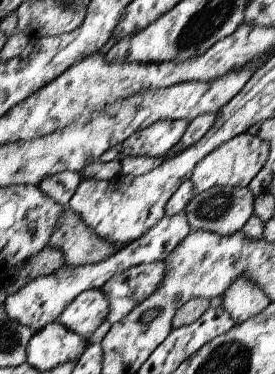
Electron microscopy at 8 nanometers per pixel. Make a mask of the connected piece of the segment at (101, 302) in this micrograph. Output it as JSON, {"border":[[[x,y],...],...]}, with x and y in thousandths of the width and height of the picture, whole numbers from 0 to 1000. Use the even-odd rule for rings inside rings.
{"border":[[[371,773],[313,775],[225,832],[207,858],[305,906],[327,906],[335,890],[393,853],[393,837],[400,799],[385,799]]]}

